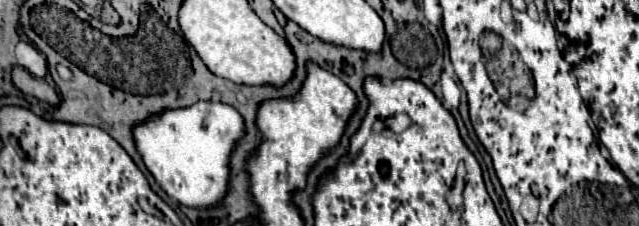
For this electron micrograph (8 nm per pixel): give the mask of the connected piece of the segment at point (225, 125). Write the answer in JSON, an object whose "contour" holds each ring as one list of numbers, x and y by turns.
{"contour":[[217,92,213,101,198,101,198,104,190,108,166,110,160,116,152,116,148,122,138,124,134,128,134,138,146,168,152,172,156,182,170,198,190,208,210,208,210,204,220,204,222,196,226,196,226,188,230,182,230,156,244,132,246,126,242,114,236,108,224,104,220,93]]}

